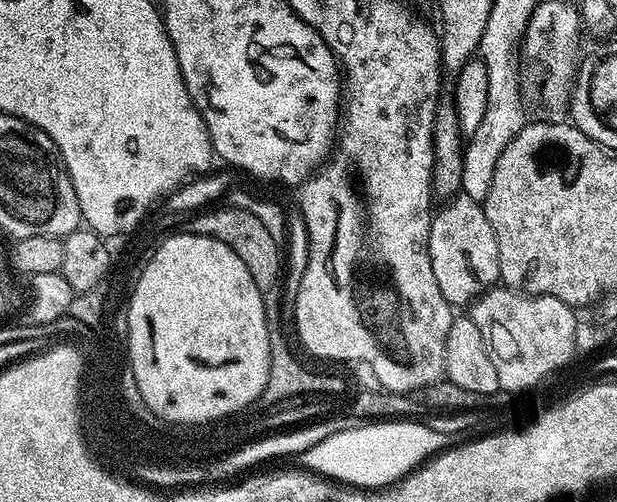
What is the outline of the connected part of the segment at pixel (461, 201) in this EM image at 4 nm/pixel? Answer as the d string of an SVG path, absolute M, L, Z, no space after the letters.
M457 194L445 204L448 205L441 212L439 209L433 215L428 231L430 266L434 270L434 282L438 282L438 290L442 290L442 298L453 306L468 306L500 280L498 238L481 201Z

